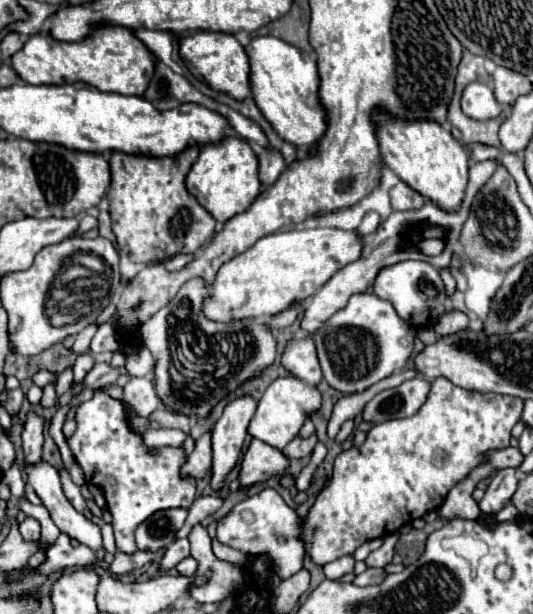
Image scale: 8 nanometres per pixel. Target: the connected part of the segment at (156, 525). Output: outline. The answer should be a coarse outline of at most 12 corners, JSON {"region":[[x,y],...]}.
{"region":[[187,508],[159,510],[135,530],[139,550],[171,544]]}

